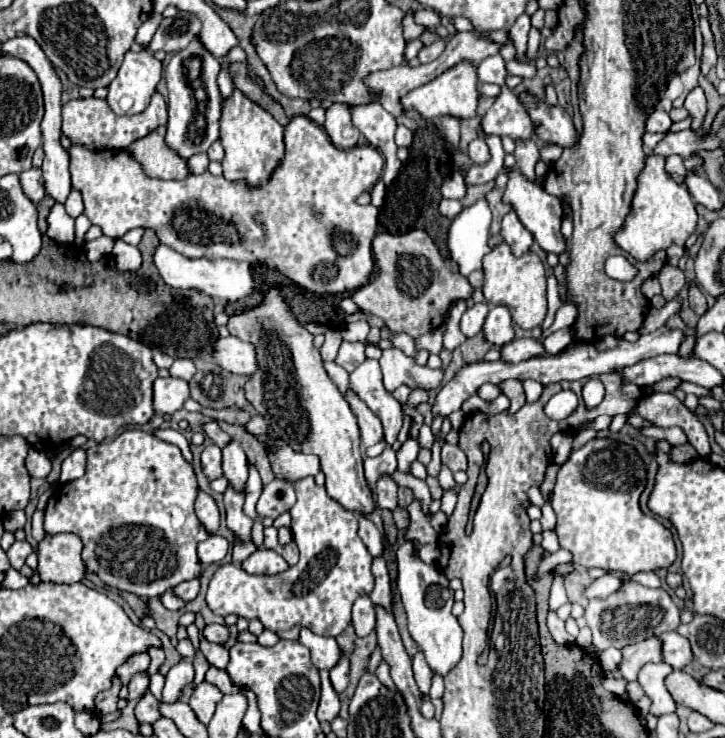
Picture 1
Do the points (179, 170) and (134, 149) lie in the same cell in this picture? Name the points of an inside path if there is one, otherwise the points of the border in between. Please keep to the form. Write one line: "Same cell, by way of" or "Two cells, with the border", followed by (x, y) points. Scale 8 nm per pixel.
Same cell, by way of (157, 157)

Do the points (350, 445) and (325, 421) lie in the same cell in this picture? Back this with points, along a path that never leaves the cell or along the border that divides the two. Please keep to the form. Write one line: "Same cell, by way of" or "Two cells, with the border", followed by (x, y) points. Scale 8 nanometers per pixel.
Same cell, by way of (335, 437)

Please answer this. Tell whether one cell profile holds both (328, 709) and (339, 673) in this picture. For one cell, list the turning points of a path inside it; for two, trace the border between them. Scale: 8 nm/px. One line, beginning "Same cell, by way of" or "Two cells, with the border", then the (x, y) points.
Two cells, with the border (330, 677), (330, 681), (332, 682), (332, 685), (334, 686), (336, 693), (339, 694)

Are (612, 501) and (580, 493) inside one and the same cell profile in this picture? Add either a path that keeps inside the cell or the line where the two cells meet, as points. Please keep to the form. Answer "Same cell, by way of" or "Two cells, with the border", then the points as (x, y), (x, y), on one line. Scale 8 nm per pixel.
Same cell, by way of (596, 498)

